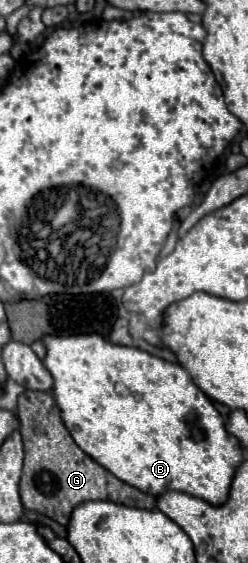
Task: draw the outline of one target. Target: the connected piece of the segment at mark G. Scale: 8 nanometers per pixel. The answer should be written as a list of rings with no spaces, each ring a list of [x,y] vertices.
[[[27,390],[19,396],[17,416],[21,420],[19,432],[25,444],[25,464],[23,476],[19,484],[21,502],[27,510],[41,512],[55,522],[67,526],[71,520],[71,512],[75,506],[89,502],[89,500],[111,500],[117,504],[133,506],[133,508],[155,508],[155,498],[145,494],[119,478],[115,478],[107,468],[97,464],[73,442],[69,430],[61,420],[61,410],[55,404],[51,392],[35,392]]]

